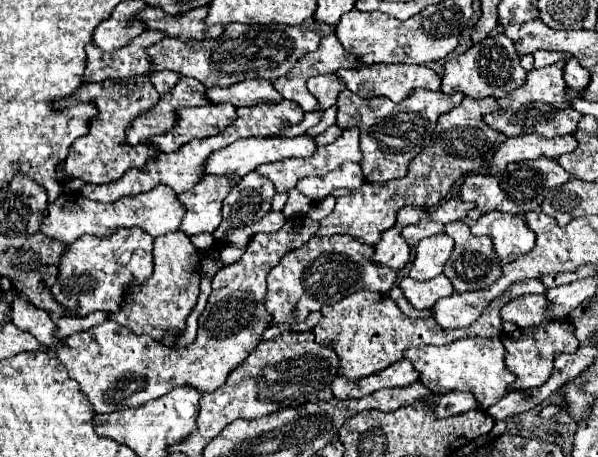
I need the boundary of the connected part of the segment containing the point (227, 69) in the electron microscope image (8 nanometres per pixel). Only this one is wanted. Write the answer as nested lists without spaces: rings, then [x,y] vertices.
[[[308,20],[298,26],[270,24],[270,26],[248,26],[248,24],[228,24],[220,38],[204,42],[176,42],[174,38],[164,38],[158,44],[146,48],[148,60],[152,62],[152,72],[170,70],[180,76],[190,76],[202,82],[206,88],[232,86],[246,78],[266,78],[276,80],[296,64],[296,60],[316,50],[320,40],[334,32],[334,26],[324,26],[316,20]]]

